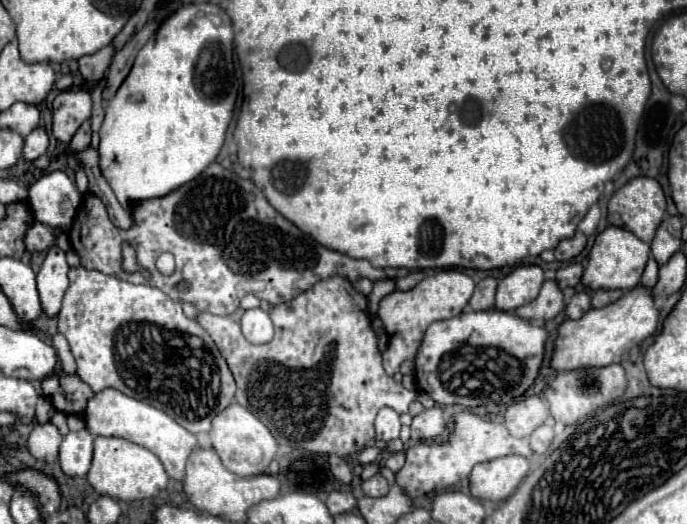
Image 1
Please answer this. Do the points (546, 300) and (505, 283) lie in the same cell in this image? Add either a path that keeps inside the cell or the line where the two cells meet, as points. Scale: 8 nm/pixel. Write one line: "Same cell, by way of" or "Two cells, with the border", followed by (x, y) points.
Two cells, with the border (513, 311), (517, 309), (517, 307), (521, 307), (521, 305), (530, 303), (533, 299), (536, 299), (546, 278)

